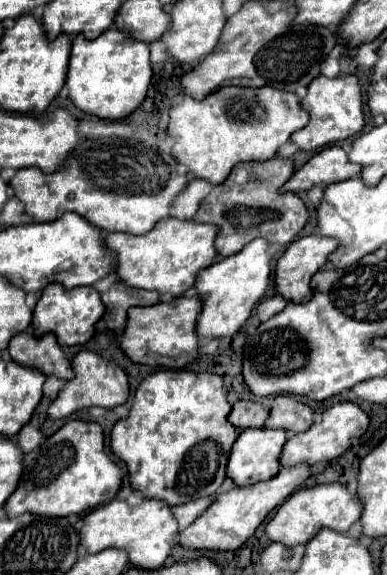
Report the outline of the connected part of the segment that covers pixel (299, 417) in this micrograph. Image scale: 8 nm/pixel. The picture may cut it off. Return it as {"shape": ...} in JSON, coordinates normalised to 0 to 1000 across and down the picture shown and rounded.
{"shape":[[[716,687],[700,708],[700,722],[690,729],[695,743],[736,746],[757,753],[793,750],[809,736],[809,715],[798,704],[747,690],[747,687]]]}

